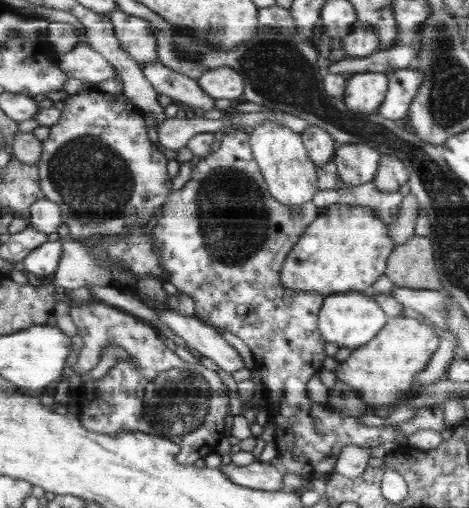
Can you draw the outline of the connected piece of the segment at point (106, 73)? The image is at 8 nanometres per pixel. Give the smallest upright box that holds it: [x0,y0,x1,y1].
[57,43,118,87]

